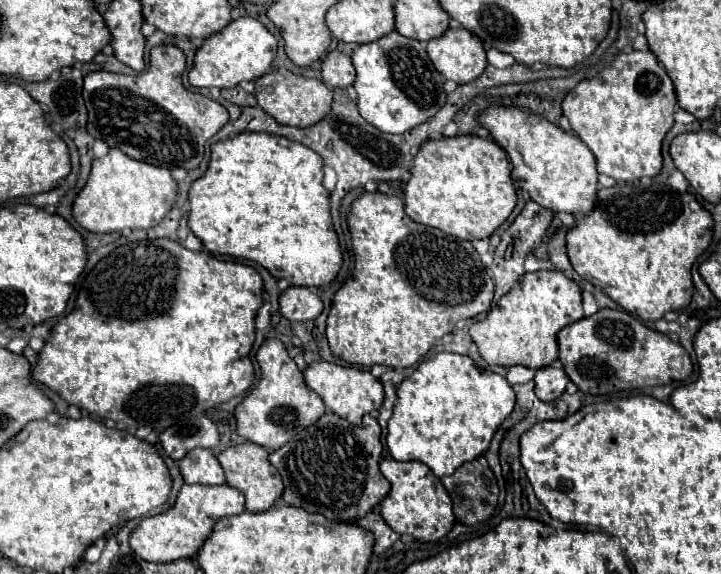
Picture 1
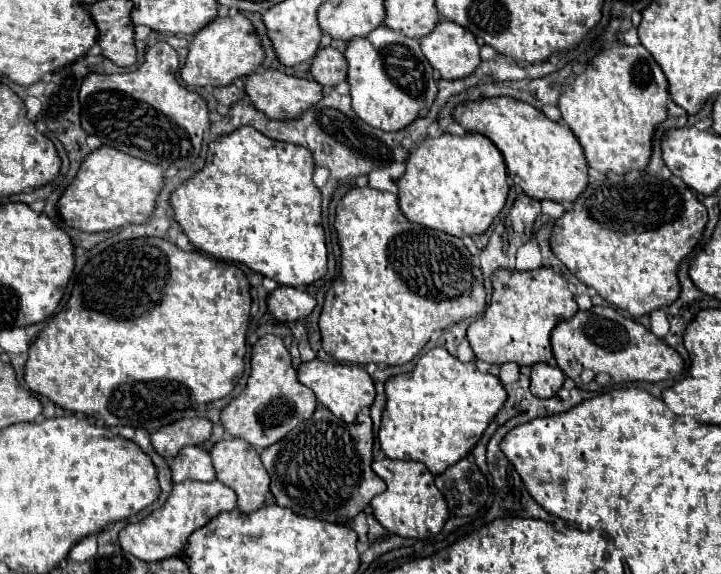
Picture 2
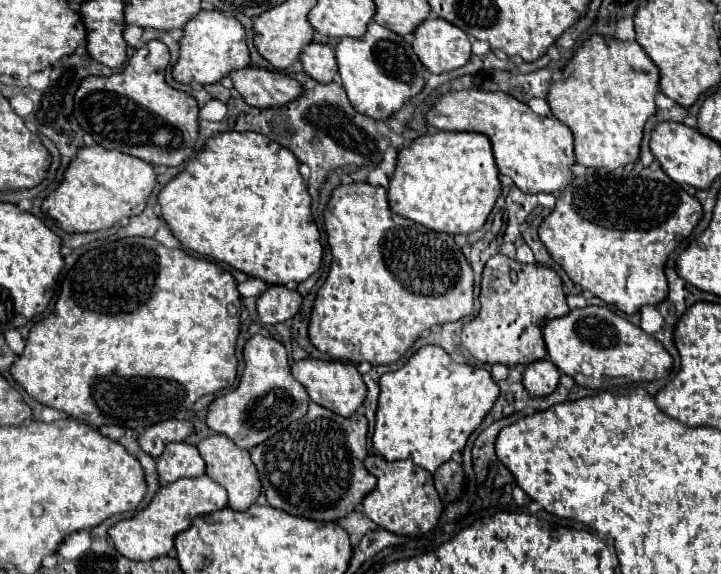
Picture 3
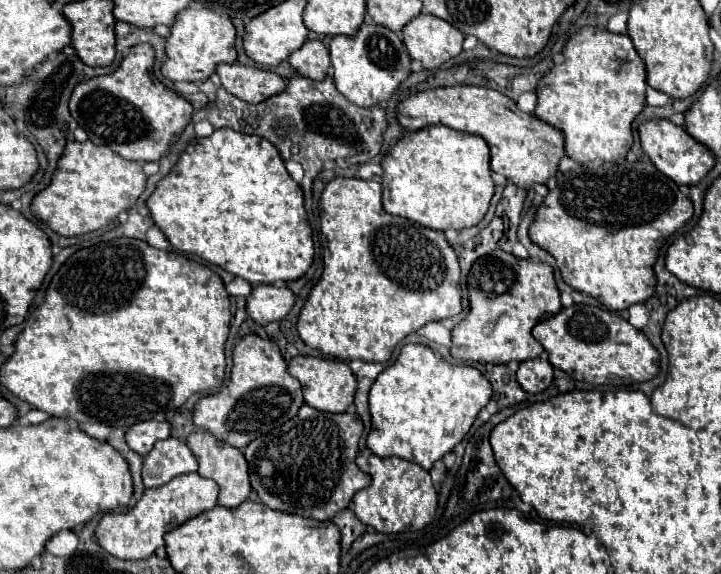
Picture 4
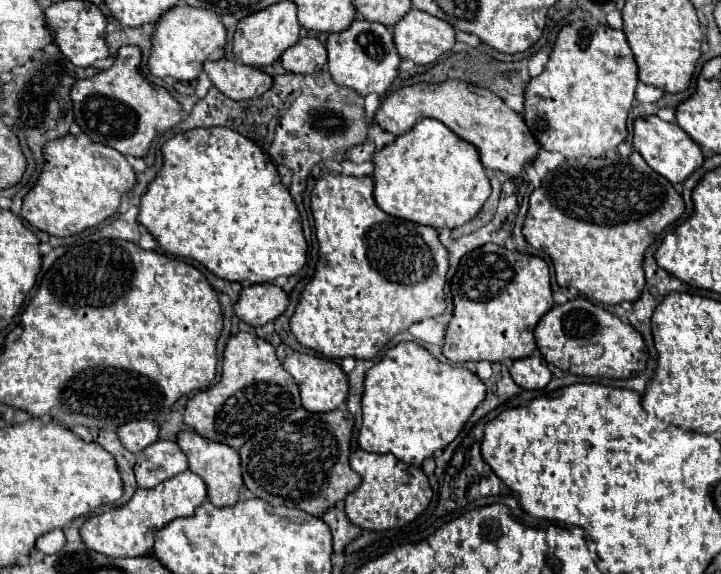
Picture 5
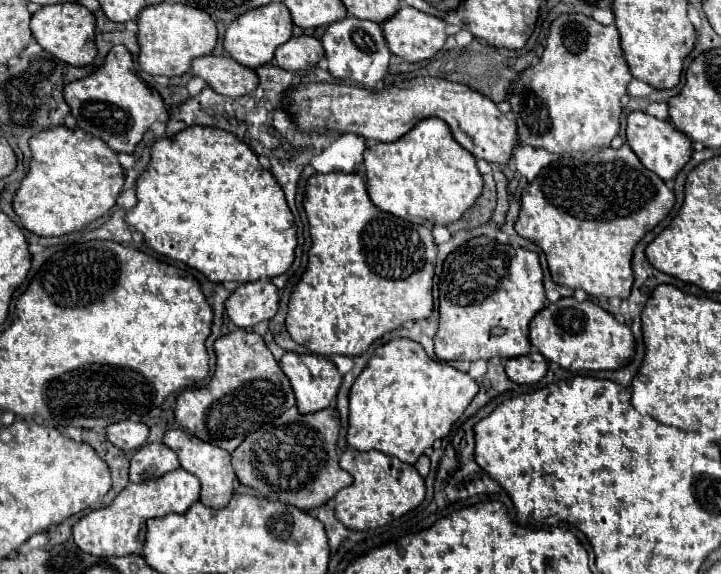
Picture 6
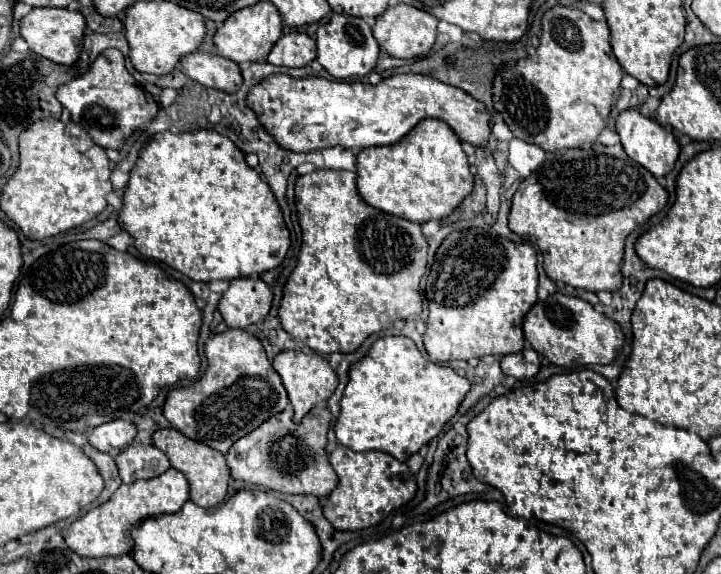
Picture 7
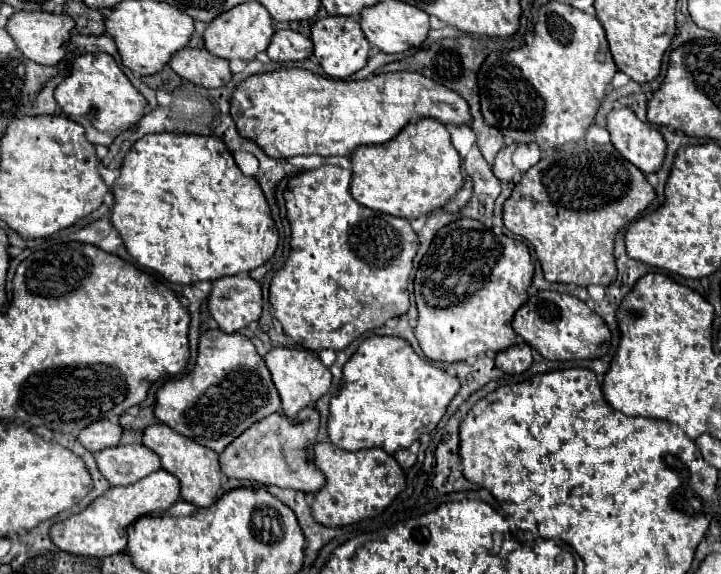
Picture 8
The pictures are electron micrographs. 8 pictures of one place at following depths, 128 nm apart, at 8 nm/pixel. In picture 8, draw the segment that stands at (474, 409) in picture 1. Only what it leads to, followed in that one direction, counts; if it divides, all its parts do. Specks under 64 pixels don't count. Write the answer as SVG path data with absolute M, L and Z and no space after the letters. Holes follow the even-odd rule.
M366 338L344 364L342 390L330 400L330 440L352 452L386 446L386 452L394 454L410 448L422 434L430 434L438 426L458 390L460 380L456 376L422 360L404 338Z

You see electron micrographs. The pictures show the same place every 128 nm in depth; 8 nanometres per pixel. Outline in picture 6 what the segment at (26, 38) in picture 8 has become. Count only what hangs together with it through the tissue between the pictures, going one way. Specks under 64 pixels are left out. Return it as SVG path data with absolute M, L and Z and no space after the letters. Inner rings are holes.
M78 2L42 6L32 16L30 30L32 30L34 38L38 40L38 44L46 52L58 56L60 60L64 60L72 66L88 66L98 54L98 48L96 48L96 42L94 42L94 38L96 38L96 18L88 8L84 8Z

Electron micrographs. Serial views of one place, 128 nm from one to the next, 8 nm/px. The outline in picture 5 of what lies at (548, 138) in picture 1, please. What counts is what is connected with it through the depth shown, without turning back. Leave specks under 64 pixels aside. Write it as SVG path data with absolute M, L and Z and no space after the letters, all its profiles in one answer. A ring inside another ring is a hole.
M446 80L442 84L412 84L400 88L380 104L374 118L384 130L396 136L412 130L412 126L422 118L440 120L454 134L478 148L486 168L508 174L510 178L522 178L524 170L540 152L540 144L524 124L522 114L510 110L494 92L460 80Z

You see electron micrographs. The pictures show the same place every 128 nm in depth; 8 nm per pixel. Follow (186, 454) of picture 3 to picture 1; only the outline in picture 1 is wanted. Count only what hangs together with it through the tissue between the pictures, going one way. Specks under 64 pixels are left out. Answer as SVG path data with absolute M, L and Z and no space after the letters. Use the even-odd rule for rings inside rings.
M196 448L178 462L184 482L188 484L226 484L224 470L212 450Z

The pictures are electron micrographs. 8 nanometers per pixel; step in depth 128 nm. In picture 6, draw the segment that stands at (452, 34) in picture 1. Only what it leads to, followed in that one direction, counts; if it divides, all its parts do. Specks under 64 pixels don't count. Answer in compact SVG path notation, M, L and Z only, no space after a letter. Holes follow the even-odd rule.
M410 6L400 8L390 20L386 20L382 24L382 30L384 30L384 38L388 42L390 52L404 58L406 62L424 62L424 60L432 58L436 52L442 50L442 46L446 44L446 38L448 38L444 20L440 20L432 14L414 10Z

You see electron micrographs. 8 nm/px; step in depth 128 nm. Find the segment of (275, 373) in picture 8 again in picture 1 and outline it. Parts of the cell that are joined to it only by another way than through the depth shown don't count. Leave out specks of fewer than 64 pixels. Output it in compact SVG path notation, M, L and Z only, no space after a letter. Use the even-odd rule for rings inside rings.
M314 362L304 370L306 384L324 400L326 408L348 420L350 424L360 424L364 414L380 410L384 402L384 386L378 378L370 374L370 370L356 366L340 366L330 362Z

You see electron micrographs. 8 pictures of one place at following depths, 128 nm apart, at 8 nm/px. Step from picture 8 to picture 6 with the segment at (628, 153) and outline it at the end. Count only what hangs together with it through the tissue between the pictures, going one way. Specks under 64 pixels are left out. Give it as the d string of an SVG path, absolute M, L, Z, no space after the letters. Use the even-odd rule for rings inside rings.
M630 112L626 122L628 122L626 126L628 146L636 152L640 162L648 170L656 172L662 180L674 180L678 172L684 168L684 164L692 158L692 152L694 152L692 142L680 130L676 130L670 122L662 122L654 116L648 116L646 112Z

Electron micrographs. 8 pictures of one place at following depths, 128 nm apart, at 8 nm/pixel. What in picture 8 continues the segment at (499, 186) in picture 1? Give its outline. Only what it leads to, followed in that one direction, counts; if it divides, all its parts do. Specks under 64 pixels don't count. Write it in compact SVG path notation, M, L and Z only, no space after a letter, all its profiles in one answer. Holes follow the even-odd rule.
M434 118L408 124L396 138L352 152L352 196L366 208L414 220L442 208L464 184L462 158L452 146L448 128Z

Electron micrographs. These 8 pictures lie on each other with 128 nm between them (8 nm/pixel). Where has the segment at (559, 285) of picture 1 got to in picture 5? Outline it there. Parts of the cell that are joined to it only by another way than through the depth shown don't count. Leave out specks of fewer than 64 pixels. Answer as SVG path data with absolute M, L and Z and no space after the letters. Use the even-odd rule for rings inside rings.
M484 244L460 260L452 294L454 318L442 348L450 362L504 362L532 356L536 352L534 328L554 306L548 264L538 256L510 252L496 244Z

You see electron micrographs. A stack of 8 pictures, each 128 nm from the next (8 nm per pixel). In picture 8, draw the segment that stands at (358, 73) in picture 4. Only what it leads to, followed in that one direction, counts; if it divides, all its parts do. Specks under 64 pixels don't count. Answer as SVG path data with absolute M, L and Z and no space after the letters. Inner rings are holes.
M328 16L328 18L320 18L314 26L312 26L312 36L310 36L312 44L314 44L314 56L320 62L322 70L332 76L332 78L350 78L352 74L356 74L360 68L366 66L368 62L368 52L370 52L370 42L366 40L360 22L354 18L346 18L346 16Z

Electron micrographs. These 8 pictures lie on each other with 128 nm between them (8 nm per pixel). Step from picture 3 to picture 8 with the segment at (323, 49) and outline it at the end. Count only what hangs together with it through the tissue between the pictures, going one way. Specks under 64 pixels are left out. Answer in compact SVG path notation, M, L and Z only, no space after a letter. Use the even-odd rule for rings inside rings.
M278 30L266 50L272 62L302 62L314 52L310 38L294 30Z

